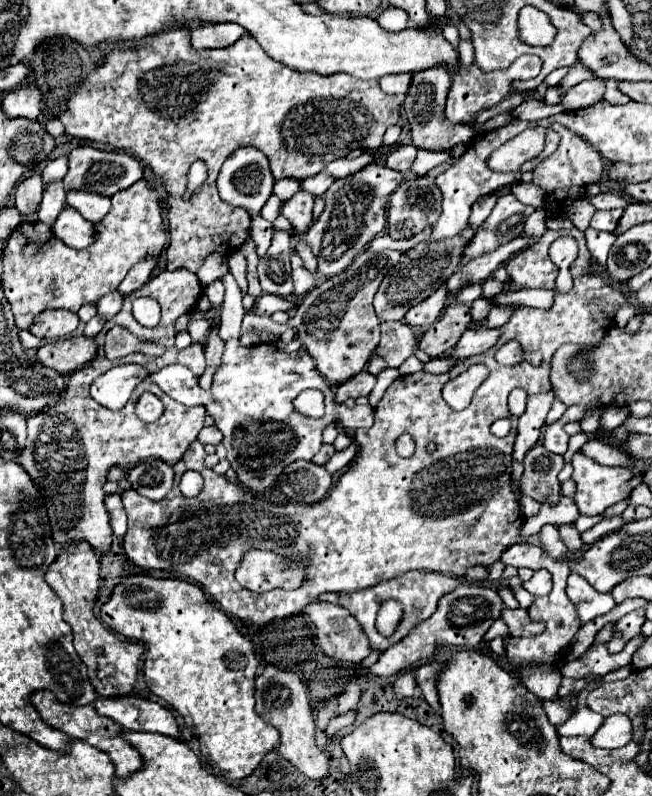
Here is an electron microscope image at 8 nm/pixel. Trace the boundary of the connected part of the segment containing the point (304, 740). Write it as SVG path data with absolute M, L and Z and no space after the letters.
M268 665L262 675L256 677L256 713L280 731L280 755L290 761L308 779L326 779L330 775L328 757L316 745L316 723L310 707L310 699L304 683L292 671L280 671Z

